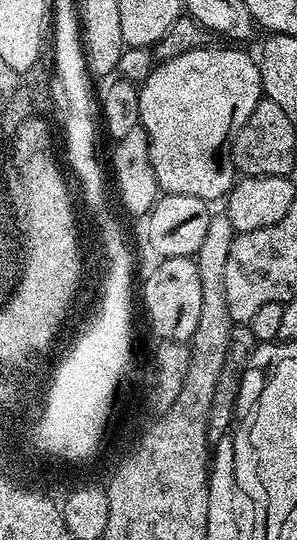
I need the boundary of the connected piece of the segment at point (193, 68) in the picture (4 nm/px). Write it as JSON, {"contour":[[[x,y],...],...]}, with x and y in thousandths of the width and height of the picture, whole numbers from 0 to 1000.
{"contour":[[[707,85],[670,93],[630,93],[630,100],[603,100],[603,107],[545,111],[519,124],[515,135],[468,157],[468,211],[475,213],[471,235],[502,250],[502,276],[508,278],[508,307],[522,315],[529,346],[556,359],[643,359],[643,367],[670,367],[694,374],[741,372],[771,361],[791,339],[791,313],[785,307],[785,246],[798,244],[845,219],[845,204],[882,185],[879,169],[879,120],[825,96],[808,96],[808,87],[758,85],[771,89],[727,89]]]}

